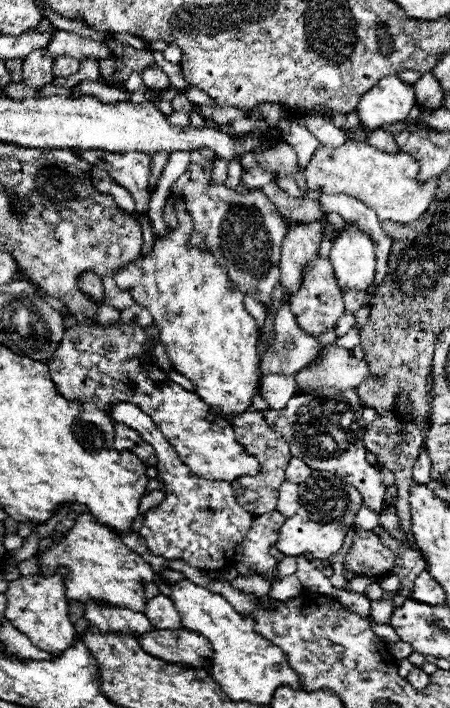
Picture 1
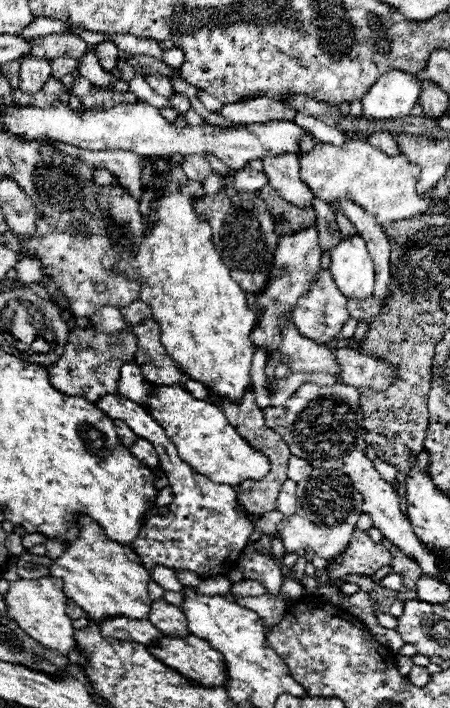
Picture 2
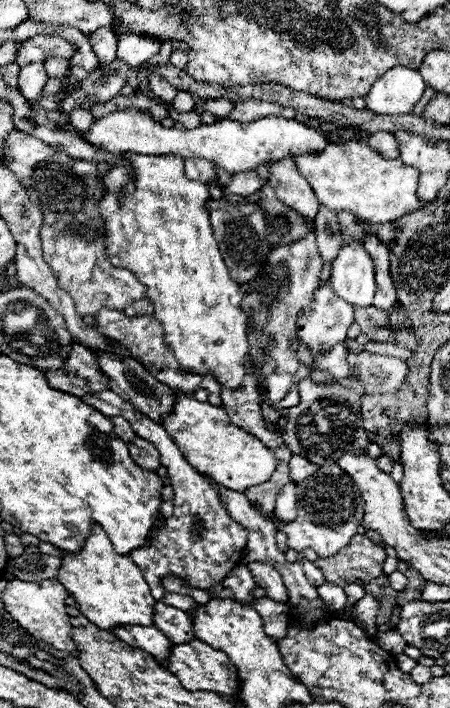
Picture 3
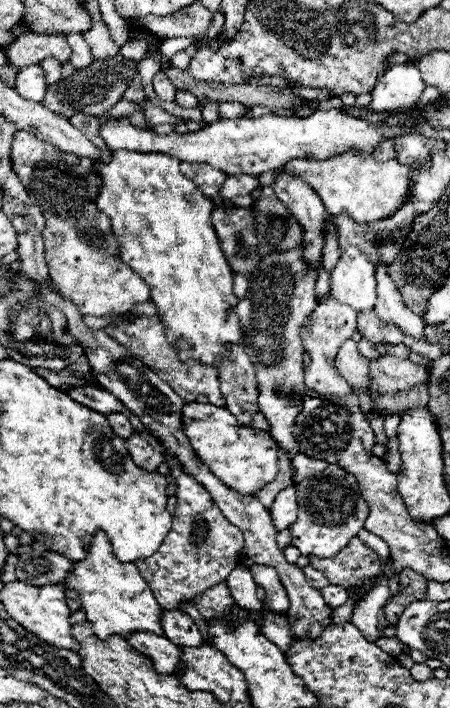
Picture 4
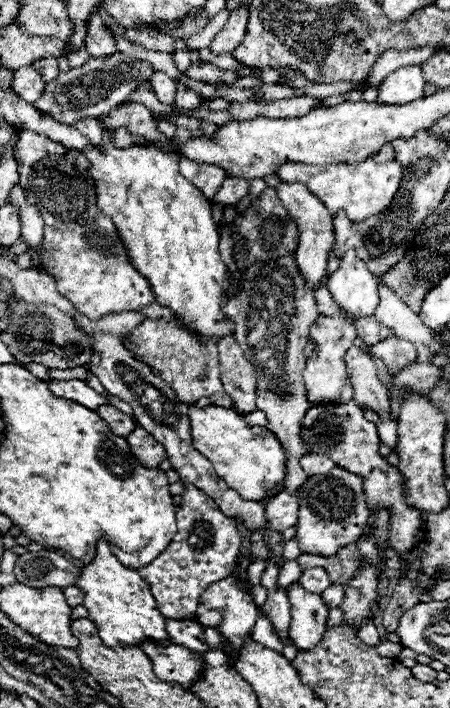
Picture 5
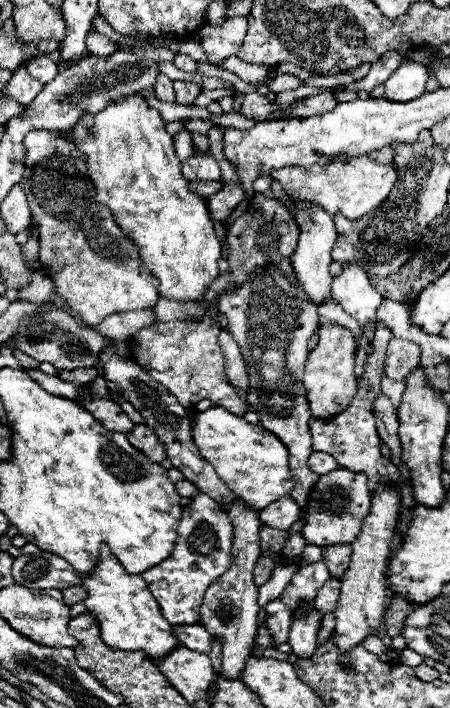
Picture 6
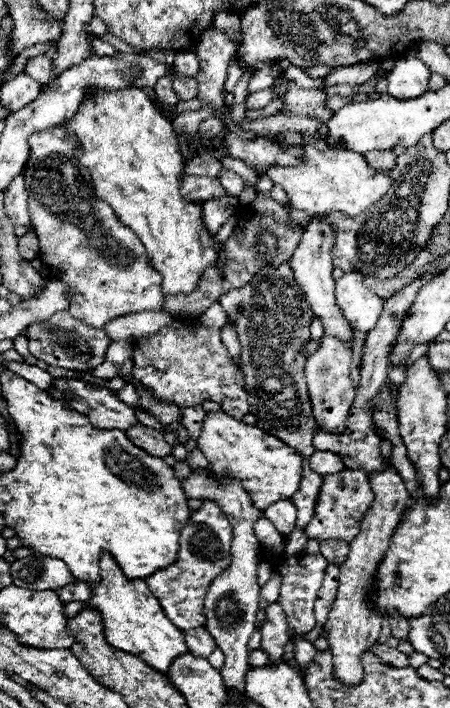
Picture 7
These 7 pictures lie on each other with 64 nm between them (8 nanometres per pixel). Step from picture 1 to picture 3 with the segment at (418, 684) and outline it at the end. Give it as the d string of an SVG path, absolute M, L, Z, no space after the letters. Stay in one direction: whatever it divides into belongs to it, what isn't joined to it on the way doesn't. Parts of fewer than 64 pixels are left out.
M416 664L416 666L412 668L412 672L410 672L410 678L412 678L416 684L426 684L426 682L432 678L432 674L430 674L430 668L426 668L426 666L422 666L422 664Z

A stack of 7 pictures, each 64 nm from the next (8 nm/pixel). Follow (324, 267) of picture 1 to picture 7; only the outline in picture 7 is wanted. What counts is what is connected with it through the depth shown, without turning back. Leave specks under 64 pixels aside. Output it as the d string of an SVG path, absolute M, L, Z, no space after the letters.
M328 334L322 336L320 348L306 360L304 376L306 376L306 384L308 384L308 396L312 400L312 414L314 414L316 422L328 432L344 430L344 420L354 402L350 362L352 362L352 348L346 342L338 340L336 336L328 336Z

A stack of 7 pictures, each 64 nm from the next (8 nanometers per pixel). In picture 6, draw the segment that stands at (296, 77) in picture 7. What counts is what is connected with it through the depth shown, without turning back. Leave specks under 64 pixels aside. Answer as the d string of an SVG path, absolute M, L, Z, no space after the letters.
M278 76L272 84L270 84L270 90L274 92L284 92L284 90L294 90L300 86L300 80L294 78L294 76Z

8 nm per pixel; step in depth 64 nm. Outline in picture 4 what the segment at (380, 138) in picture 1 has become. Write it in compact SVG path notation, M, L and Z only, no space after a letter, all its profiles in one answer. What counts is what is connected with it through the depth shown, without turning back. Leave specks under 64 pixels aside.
M392 138L380 142L380 146L374 150L374 158L376 160L392 160L394 156L396 156L396 148L394 148L394 140Z

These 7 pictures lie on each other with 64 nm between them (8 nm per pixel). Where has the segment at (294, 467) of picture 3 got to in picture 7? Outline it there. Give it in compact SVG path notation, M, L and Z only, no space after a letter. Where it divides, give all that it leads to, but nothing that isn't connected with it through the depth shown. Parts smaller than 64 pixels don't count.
M316 450L312 456L310 456L310 468L322 476L326 474L336 474L336 472L342 472L346 466L342 462L340 456L336 456L334 452L320 452Z

